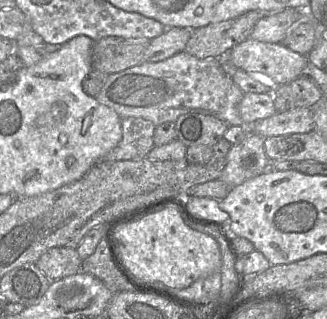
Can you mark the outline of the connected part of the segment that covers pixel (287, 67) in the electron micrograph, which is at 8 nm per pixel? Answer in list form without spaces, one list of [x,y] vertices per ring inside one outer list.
[[[247,38],[243,42],[234,46],[227,54],[227,58],[231,64],[247,73],[254,73],[257,79],[262,80],[259,75],[270,77],[277,85],[290,84],[295,79],[303,76],[303,69],[309,63],[307,56],[301,55],[297,52],[287,48],[283,43],[266,43]]]

